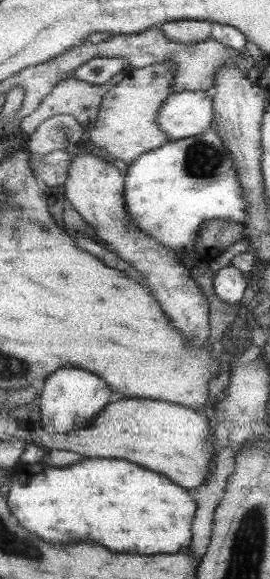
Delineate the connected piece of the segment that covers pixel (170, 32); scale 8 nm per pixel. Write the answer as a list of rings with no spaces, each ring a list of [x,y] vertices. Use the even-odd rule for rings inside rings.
[[[191,19],[166,22],[159,28],[171,41],[181,42],[181,44],[199,44],[212,38],[213,25],[211,21]]]

